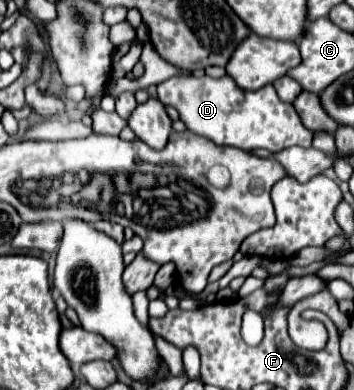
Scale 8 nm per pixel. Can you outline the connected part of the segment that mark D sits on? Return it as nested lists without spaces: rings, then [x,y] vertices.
[[[207,75],[203,77],[170,77],[158,83],[158,99],[164,105],[178,109],[180,119],[186,127],[206,137],[218,145],[232,145],[244,151],[252,149],[268,149],[268,151],[282,151],[282,147],[312,147],[312,137],[290,103],[284,103],[274,93],[272,85],[266,85],[254,93],[241,89],[235,81],[225,75],[214,79]]]

